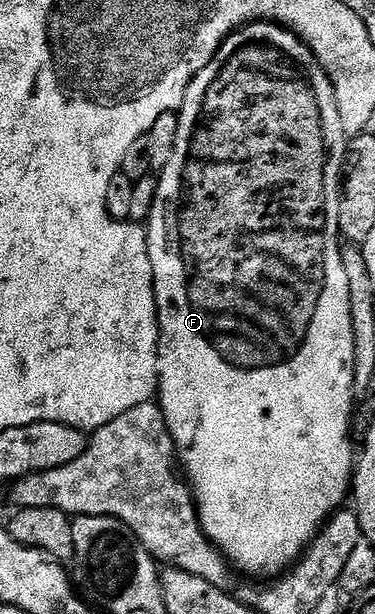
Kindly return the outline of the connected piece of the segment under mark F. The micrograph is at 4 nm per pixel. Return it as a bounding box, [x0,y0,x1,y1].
[146,22,356,578]

